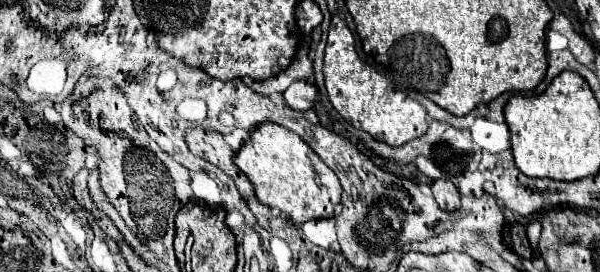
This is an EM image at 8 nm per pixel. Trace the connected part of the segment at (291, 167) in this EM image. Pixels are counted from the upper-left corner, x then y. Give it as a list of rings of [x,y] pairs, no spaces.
[[[261,122],[249,136],[249,140],[241,146],[241,150],[233,158],[235,166],[249,178],[255,196],[261,204],[269,208],[277,208],[281,214],[285,214],[295,226],[301,226],[307,220],[315,218],[333,218],[335,206],[341,202],[341,184],[335,172],[329,170],[329,166],[323,164],[323,160],[293,132],[289,132],[283,126],[275,126],[271,122]]]

